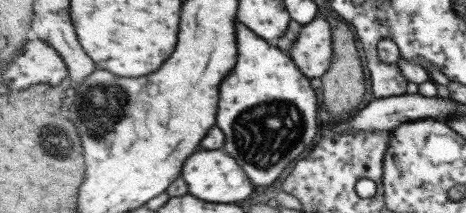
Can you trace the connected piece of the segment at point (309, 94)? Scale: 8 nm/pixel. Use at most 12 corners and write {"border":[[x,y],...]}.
{"border":[[237,23],[217,127],[255,186],[317,136],[288,52]]}

